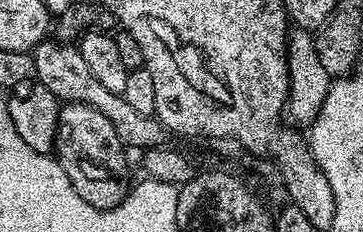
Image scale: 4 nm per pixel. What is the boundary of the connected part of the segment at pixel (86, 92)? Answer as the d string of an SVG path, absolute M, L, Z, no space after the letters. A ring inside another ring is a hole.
M48 38L35 47L31 57L35 63L34 79L38 84L45 86L45 90L49 90L60 102L84 104L93 106L93 110L101 110L101 114L109 118L113 130L117 130L117 138L121 138L128 149L146 150L160 147L164 143L165 129L158 119L146 116L141 110L133 110L133 106L129 106L129 102L125 102L120 93L105 90L105 85L93 78L89 65L85 63L85 58L81 58L75 44L63 44L60 40Z

